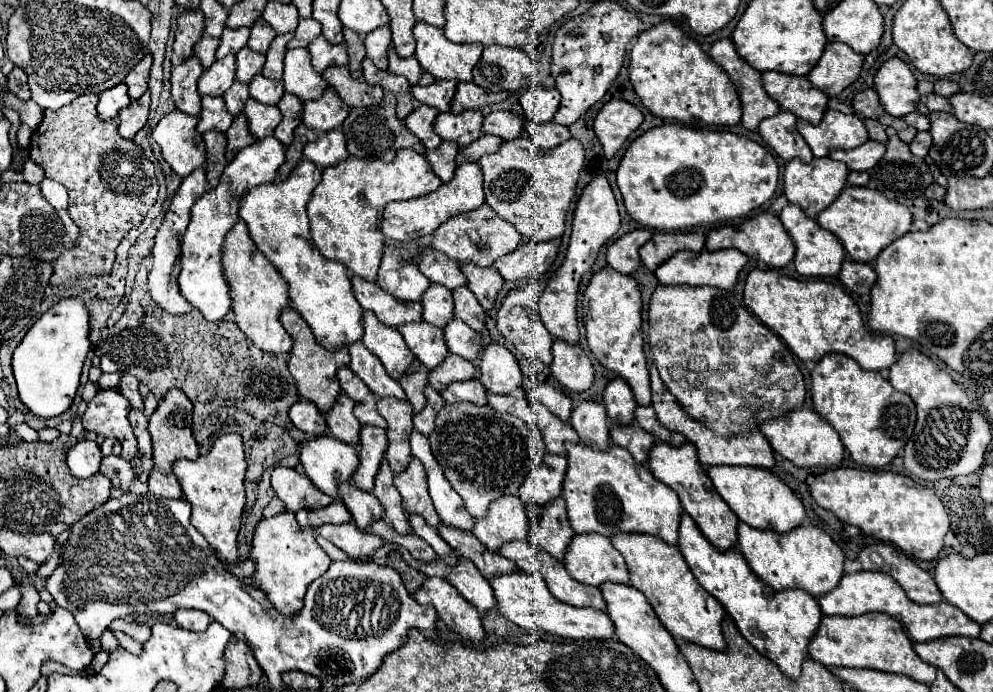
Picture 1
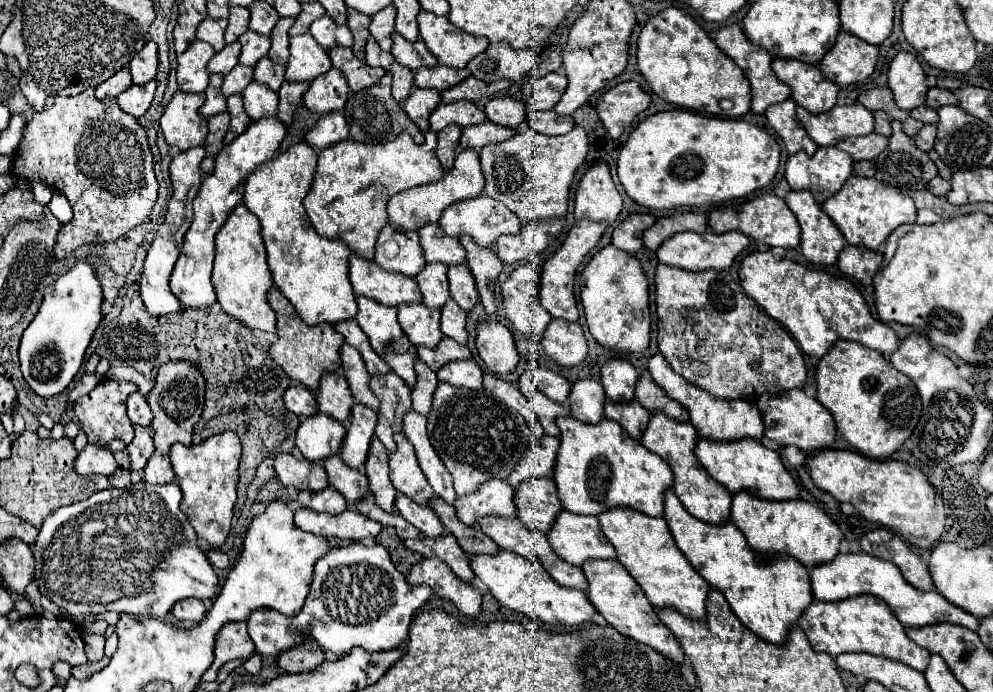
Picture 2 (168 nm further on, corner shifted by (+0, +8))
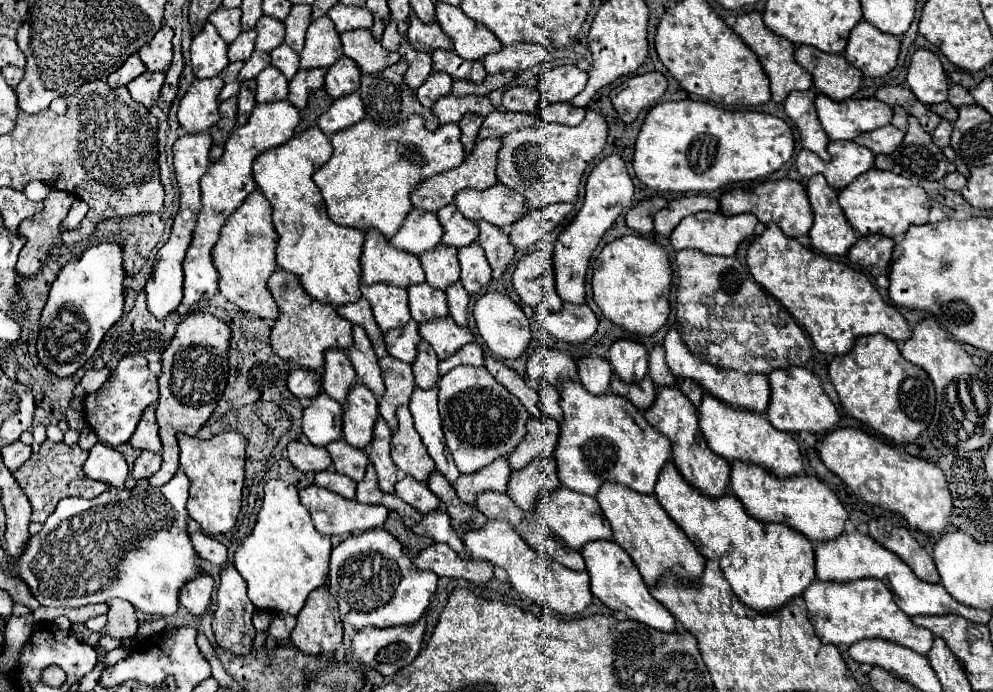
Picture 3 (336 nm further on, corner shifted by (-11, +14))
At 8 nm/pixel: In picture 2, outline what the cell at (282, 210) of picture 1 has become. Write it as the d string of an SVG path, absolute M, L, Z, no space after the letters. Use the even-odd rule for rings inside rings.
M307 142L293 144L287 152L283 152L277 158L257 166L257 170L253 170L253 174L247 176L245 196L243 196L245 206L261 220L261 236L263 236L265 246L267 246L267 264L269 264L269 270L273 274L275 286L295 306L301 320L305 324L311 324L311 326L315 326L319 322L335 324L339 320L355 318L355 314L357 314L355 294L351 290L349 268L347 268L349 256L351 256L349 246L343 240L327 240L327 238L319 236L315 232L305 208L303 208L303 198L311 188L315 166L317 166L317 152Z

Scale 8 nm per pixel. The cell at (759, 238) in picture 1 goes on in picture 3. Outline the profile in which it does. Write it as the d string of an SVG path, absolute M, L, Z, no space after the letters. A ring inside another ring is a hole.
M766 180L760 182L756 188L750 190L742 190L742 188L732 188L728 192L724 192L720 196L720 212L724 216L736 216L736 214L754 214L758 218L758 222L762 224L772 224L776 222L784 234L788 234L790 238L798 238L798 236L806 236L812 228L812 210L810 210L810 202L804 190L802 182L796 180Z

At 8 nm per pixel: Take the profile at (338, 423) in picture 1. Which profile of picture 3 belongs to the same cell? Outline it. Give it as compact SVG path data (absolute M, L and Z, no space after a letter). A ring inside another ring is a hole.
M328 350L326 364L324 364L324 378L322 378L324 392L344 406L352 384L356 384L356 372L346 352Z

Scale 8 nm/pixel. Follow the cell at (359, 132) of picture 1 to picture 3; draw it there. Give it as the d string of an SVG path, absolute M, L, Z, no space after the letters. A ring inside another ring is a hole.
M400 60L398 64L386 68L384 72L376 74L376 76L362 76L362 86L360 86L360 96L362 96L362 102L364 102L364 110L366 110L366 116L378 124L378 126L384 126L384 128L390 128L390 126L396 126L398 122L404 122L408 116L412 114L420 114L426 122L426 128L428 130L436 130L440 126L440 122L436 120L436 116L424 108L414 92L406 86L404 82L404 72L408 70L408 62L406 60Z

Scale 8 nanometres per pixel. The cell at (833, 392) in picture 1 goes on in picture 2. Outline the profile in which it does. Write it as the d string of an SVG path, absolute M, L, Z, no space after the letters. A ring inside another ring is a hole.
M839 340L819 362L817 400L831 412L839 432L867 458L889 458L913 434L921 416L915 384L885 362L883 354L863 344Z

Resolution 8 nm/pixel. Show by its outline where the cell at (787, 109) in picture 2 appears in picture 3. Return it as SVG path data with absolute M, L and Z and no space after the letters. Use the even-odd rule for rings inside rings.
M812 90L804 92L790 92L786 102L784 102L784 112L786 116L796 124L800 138L802 138L802 148L816 152L822 160L826 160L828 152L828 136L820 126L820 120L816 116L814 108L814 98L816 94Z

